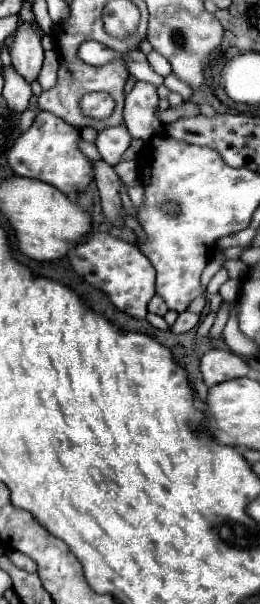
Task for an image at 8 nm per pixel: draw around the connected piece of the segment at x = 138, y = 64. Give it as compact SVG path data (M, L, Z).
M140 50L128 52L128 58L124 58L124 60L126 60L126 64L128 64L128 66L126 66L126 68L128 68L128 74L132 74L134 78L144 80L144 82L152 82L154 86L160 86L160 84L162 84L164 78L150 68L146 56L144 56Z

